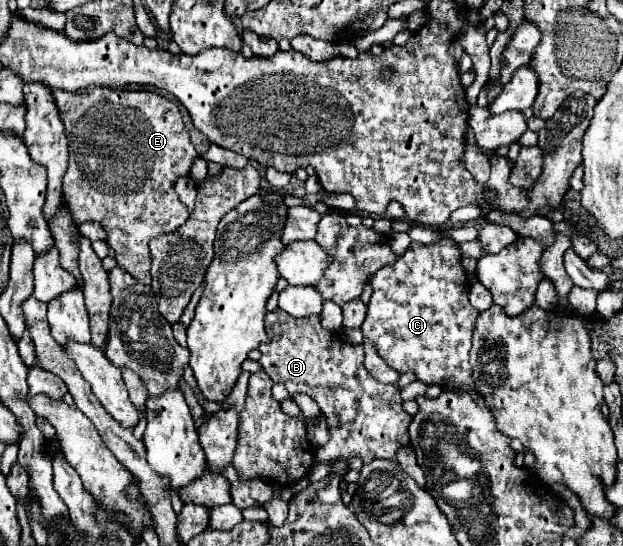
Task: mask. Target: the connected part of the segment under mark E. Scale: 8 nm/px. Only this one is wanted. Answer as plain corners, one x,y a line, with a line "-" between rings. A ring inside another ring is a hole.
86,87
76,93
54,91
56,105
60,107
60,119
66,127
70,161
64,175
64,199
76,223
98,221
108,233
108,245
116,251
118,267
126,269
134,279
150,283
150,249
148,243
162,233
174,233
189,218
180,203
174,183
178,177
190,175
196,149
190,143
190,135
184,129
180,109
174,101
148,89
106,89
-
88,113
88,121
80,121

